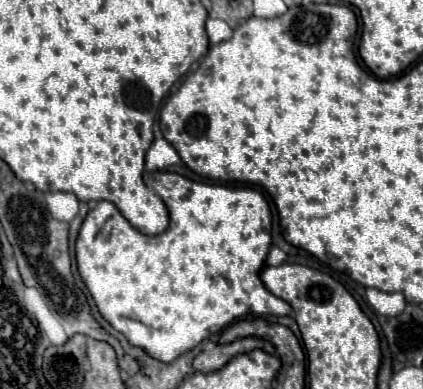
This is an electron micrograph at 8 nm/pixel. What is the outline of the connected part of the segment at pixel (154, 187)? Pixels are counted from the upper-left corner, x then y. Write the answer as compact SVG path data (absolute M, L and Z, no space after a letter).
M144 172L143 181L148 188L162 199L170 212L170 228L166 232L156 234L156 236L140 234L138 230L134 230L128 224L128 220L116 210L116 206L112 202L102 200L84 218L80 234L78 234L78 240L76 240L76 264L78 264L78 272L80 272L80 276L82 276L88 292L92 294L98 312L102 314L102 318L114 330L118 330L130 342L130 346L142 348L148 356L152 356L152 358L168 364L174 358L178 358L180 354L192 350L196 344L200 344L210 334L224 330L226 326L230 326L232 322L236 322L236 320L240 320L244 316L266 316L266 314L288 316L288 314L292 314L292 308L284 300L276 298L274 294L270 294L264 288L262 280L260 280L260 266L264 266L266 254L270 250L270 206L268 206L266 198L258 190L254 190L254 188L230 188L230 186L226 188L226 186L220 186L220 184L200 184L200 182L188 180L188 178L184 178L184 176L173 172Z

